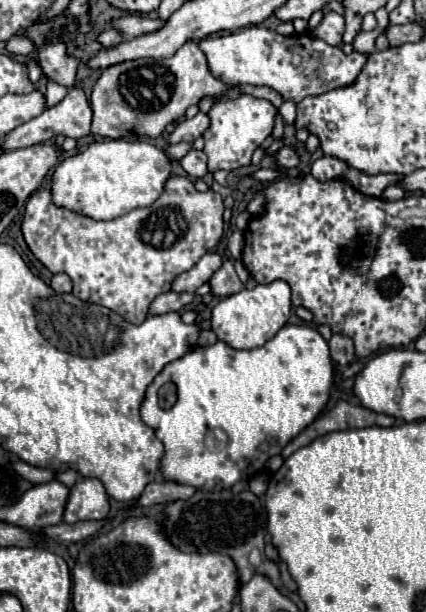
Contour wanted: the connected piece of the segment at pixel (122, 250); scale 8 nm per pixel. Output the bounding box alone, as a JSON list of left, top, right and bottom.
[22,175,224,323]

